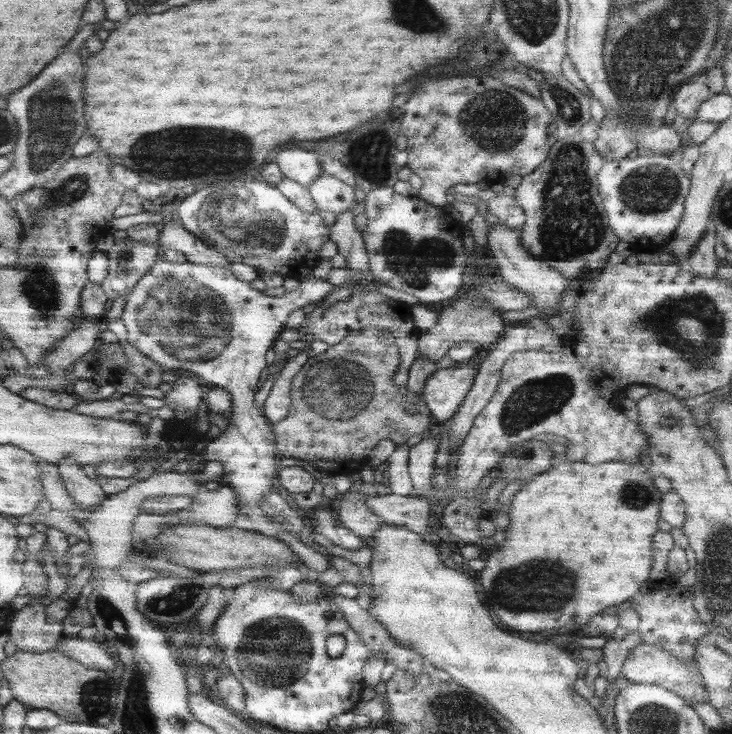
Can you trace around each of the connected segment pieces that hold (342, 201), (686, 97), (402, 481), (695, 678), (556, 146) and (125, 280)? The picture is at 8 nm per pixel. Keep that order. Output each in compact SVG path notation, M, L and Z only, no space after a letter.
M319 175L319 179L308 188L317 200L319 210L328 210L328 213L339 215L357 204L354 187L330 175Z
M701 76L695 77L677 87L672 97L673 109L688 121L696 120L696 111L712 95L711 90Z
M406 443L396 447L386 464L388 468L388 484L394 495L410 496L413 486L407 470L410 446Z
M641 642L630 650L623 660L621 676L632 684L655 684L675 692L688 702L690 706L690 700L693 700L693 702L707 702L707 693L696 663L693 661L689 662L689 664L684 664L671 652L655 644L644 644Z
M575 134L564 140L557 140L549 150L546 160L534 172L524 175L522 182L515 188L515 199L523 208L525 223L521 228L522 246L541 262L558 269L567 279L575 279L580 272L594 268L606 267L608 258L620 241L609 227L598 190L597 176L606 160L602 158L592 143L588 143L582 135Z
M128 236L109 250L111 271L103 287L112 301L128 296L160 260L160 245L146 244Z

